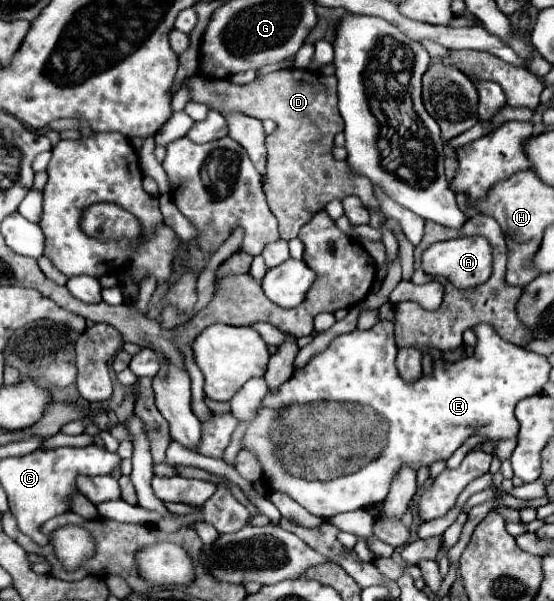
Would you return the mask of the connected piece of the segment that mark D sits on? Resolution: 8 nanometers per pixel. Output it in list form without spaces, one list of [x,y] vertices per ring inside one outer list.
[[[281,69],[267,73],[265,77],[259,77],[247,85],[235,85],[231,81],[203,81],[199,75],[191,77],[191,93],[193,101],[205,103],[211,109],[217,111],[241,111],[245,115],[257,117],[257,119],[271,119],[277,123],[277,129],[267,135],[265,147],[267,147],[267,169],[265,169],[265,181],[263,181],[263,193],[267,197],[267,205],[271,213],[279,219],[279,233],[281,239],[291,241],[297,237],[299,229],[311,221],[315,213],[319,213],[331,199],[343,199],[347,195],[357,195],[363,205],[369,205],[379,211],[375,195],[371,193],[371,181],[365,175],[355,173],[347,161],[337,161],[333,157],[333,139],[337,133],[343,131],[343,119],[337,111],[337,93],[335,93],[335,75],[323,75],[323,73],[309,73],[303,81],[299,81],[299,69]]]

